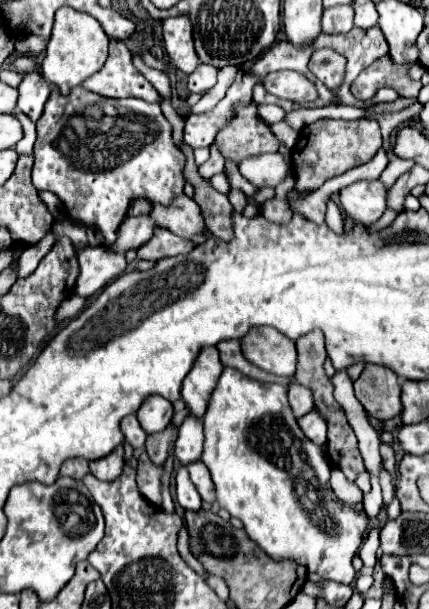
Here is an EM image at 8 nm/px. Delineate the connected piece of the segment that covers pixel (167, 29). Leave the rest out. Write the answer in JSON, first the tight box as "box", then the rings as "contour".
{"box":[162,16,200,74],"contour":[[[172,16],[166,18],[162,24],[162,36],[164,36],[164,48],[176,68],[190,74],[200,64],[194,42],[192,42],[192,24],[188,16]]]}

